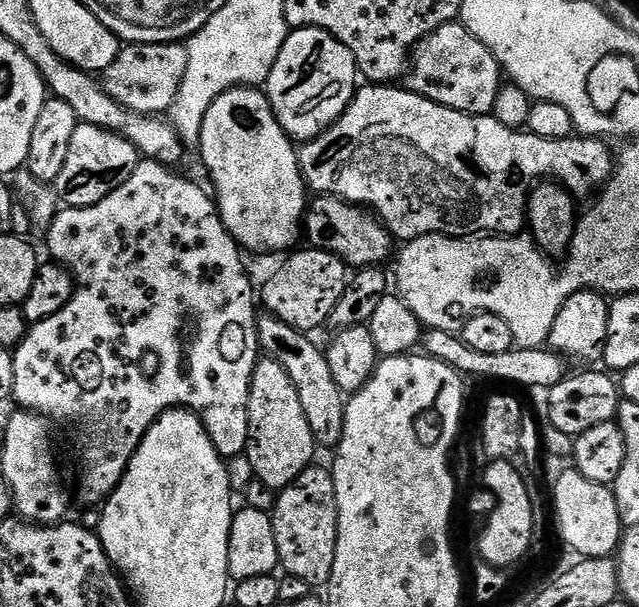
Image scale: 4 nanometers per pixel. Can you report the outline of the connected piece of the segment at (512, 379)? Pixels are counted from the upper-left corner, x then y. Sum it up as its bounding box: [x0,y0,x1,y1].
[423,330,567,389]

